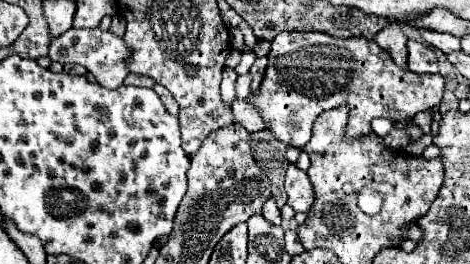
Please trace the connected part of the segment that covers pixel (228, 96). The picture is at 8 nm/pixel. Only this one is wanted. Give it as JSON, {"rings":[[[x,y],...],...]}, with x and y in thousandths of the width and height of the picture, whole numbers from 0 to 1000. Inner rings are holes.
{"rings":[[[479,254],[472,292],[468,322],[470,367],[489,402],[502,371],[500,318],[506,288],[496,258]]]}

